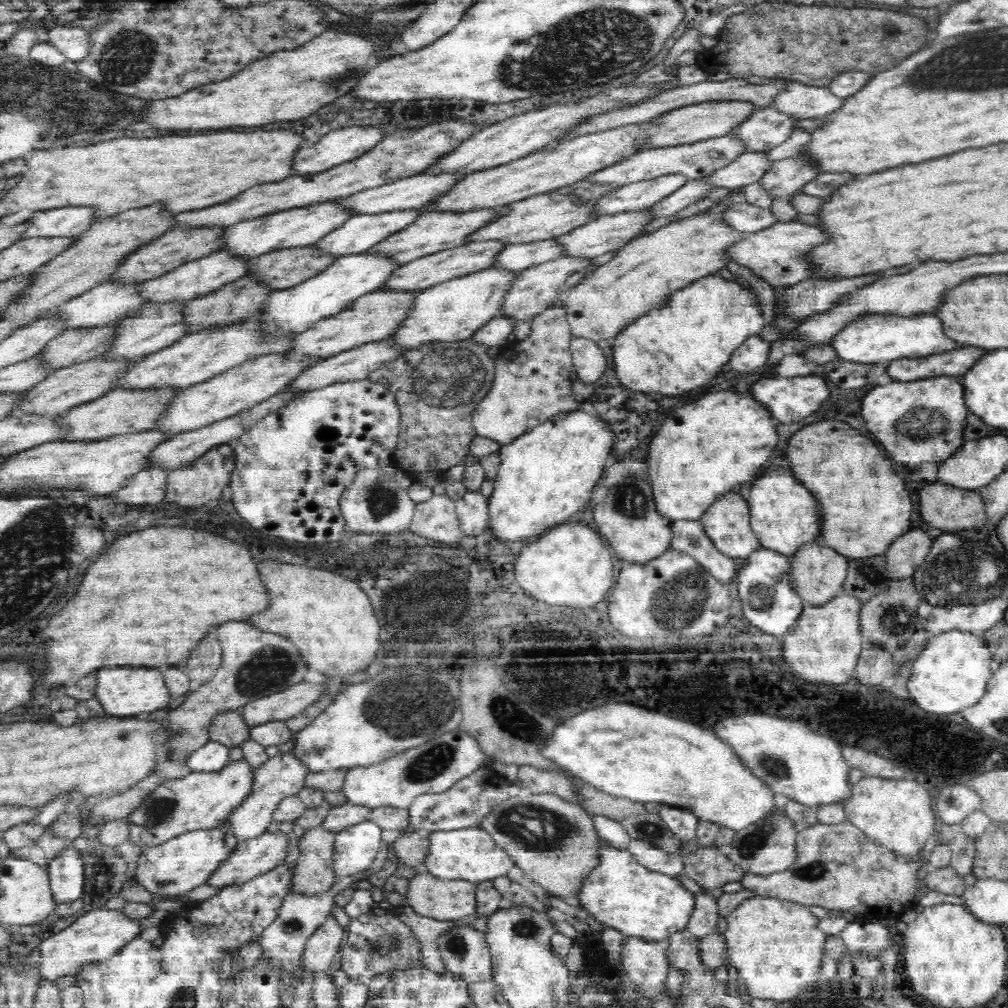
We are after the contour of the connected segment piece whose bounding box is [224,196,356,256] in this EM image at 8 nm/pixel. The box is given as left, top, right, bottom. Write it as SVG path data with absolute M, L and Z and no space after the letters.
M346 197L322 199L307 205L288 207L240 221L230 228L226 236L228 242L224 244L224 247L236 249L242 255L258 256L284 247L318 243L356 215L356 207L346 205Z

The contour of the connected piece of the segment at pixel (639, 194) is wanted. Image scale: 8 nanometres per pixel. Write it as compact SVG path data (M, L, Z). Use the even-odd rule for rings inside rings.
M676 171L663 174L650 180L641 180L626 184L612 196L600 200L598 216L614 214L616 211L636 210L640 207L652 207L672 196L684 184L690 181L686 174Z

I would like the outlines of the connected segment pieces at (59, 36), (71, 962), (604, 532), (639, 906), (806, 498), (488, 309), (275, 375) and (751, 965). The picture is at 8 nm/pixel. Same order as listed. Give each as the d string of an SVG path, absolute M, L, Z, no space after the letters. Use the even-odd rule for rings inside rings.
M57 24L48 29L48 42L55 46L68 60L78 62L90 54L92 48L92 31L78 24Z
M92 907L72 924L41 941L41 976L56 981L59 977L72 975L82 963L108 958L122 950L128 942L140 939L144 929L141 918L126 915L124 909Z
M630 476L609 489L603 502L598 504L591 514L598 525L598 532L605 542L610 544L618 558L630 562L644 562L664 554L671 548L673 537L672 517L656 506L656 499L650 483Z
M603 839L598 840L595 865L584 873L573 896L571 897L573 902L589 912L602 925L617 928L624 934L657 941L672 931L686 927L694 908L693 894L682 887L678 879L642 866L627 848L613 846L612 843Z
M788 458L781 462L783 470L768 472L758 484L750 486L750 496L745 499L751 518L751 529L756 533L760 545L790 556L802 543L816 541L816 502L804 486L796 484L794 476L786 470L790 467Z
M490 267L428 287L419 295L403 328L392 338L396 338L402 345L406 343L410 350L426 341L458 341L474 337L476 332L499 315L506 296L522 274L523 271L513 268Z
M272 353L248 360L204 382L186 387L174 400L169 416L160 420L156 427L186 432L252 408L261 400L292 386L292 382L296 382L304 372L318 366L325 359L328 358L316 353Z
M755 894L728 914L726 920L730 964L738 969L752 997L783 1001L820 979L818 972L827 934L817 925L818 918L809 907Z

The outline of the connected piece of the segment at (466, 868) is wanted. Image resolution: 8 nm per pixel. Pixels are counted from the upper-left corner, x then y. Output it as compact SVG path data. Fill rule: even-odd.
M480 828L439 831L430 836L432 852L426 858L423 869L440 878L462 879L477 884L506 876L516 866L516 859L512 858L504 848L498 847L496 842Z

